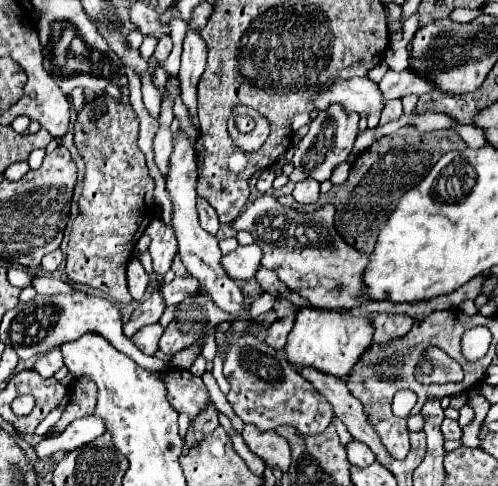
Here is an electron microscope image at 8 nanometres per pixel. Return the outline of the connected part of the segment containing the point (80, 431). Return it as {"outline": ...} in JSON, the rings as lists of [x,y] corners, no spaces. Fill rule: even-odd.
{"outline":[[[87,416],[87,418],[81,418],[81,420],[75,420],[71,422],[65,432],[57,438],[43,438],[35,448],[37,448],[37,456],[39,458],[47,458],[51,456],[53,452],[57,450],[75,450],[75,448],[81,448],[89,442],[93,442],[97,436],[101,436],[105,432],[105,426],[103,426],[103,420],[99,418],[93,418],[93,416]]]}

